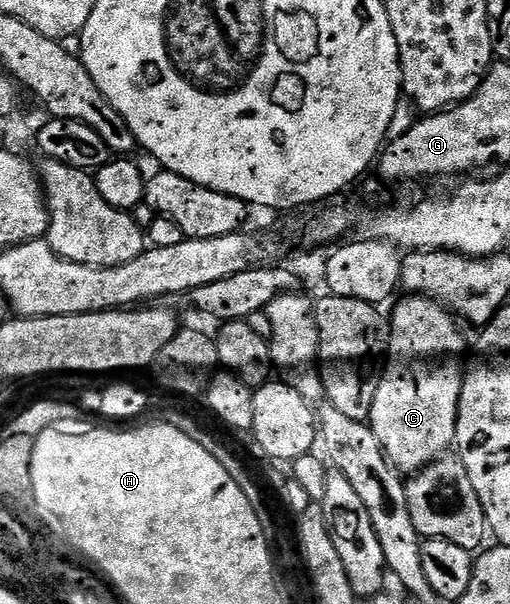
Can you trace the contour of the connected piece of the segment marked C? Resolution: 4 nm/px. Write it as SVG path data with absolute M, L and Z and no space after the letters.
M406 295L403 298L395 307L390 321L388 317L388 360L384 365L382 381L376 391L368 423L376 439L380 439L380 447L384 447L390 464L403 474L413 475L438 460L449 450L446 449L449 445L451 448L455 444L458 435L458 404L464 376L462 352L466 349L466 341L458 330L459 322L455 314L441 301L429 295Z

